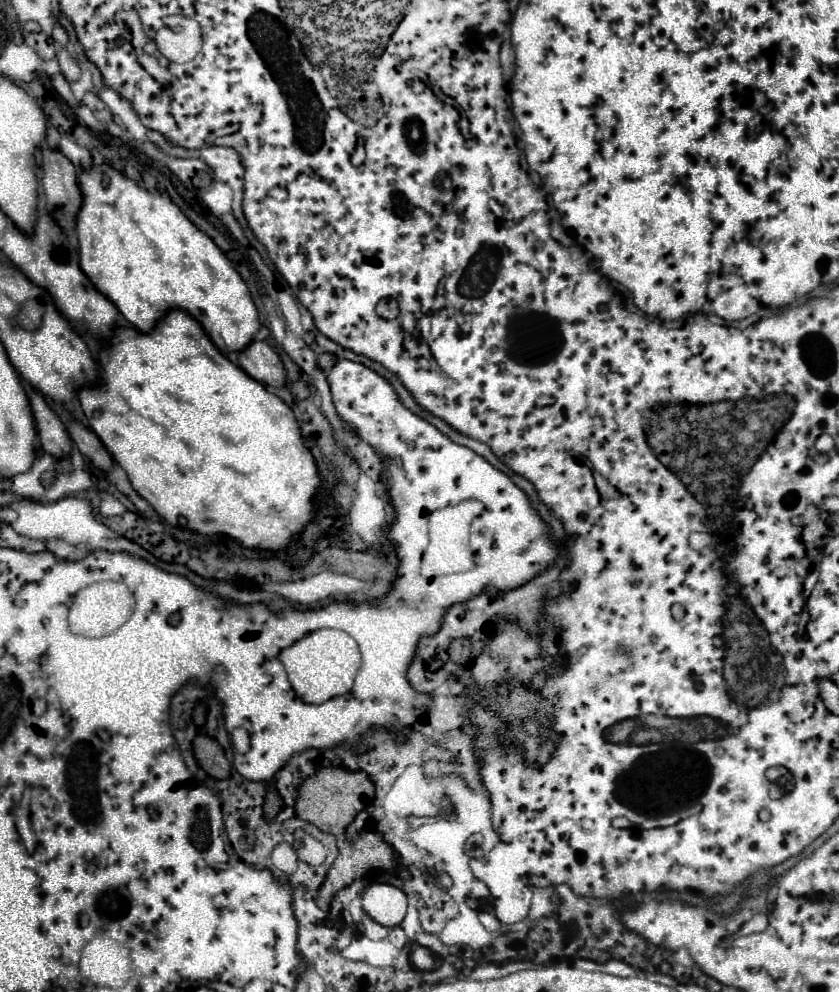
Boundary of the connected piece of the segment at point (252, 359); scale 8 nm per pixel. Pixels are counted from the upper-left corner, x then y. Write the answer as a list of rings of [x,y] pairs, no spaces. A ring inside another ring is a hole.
[[[254,341],[240,353],[240,367],[256,381],[270,387],[286,387],[286,371],[280,357],[264,341]]]

